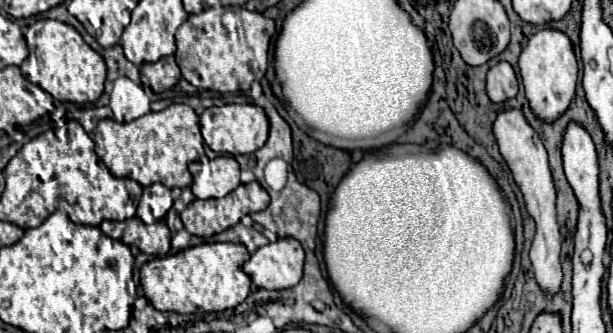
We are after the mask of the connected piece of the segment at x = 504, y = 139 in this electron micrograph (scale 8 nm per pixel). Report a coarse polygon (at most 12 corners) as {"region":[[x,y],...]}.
{"region":[[516,108],[492,132],[536,222],[530,260],[544,294],[560,292],[562,236],[540,136]]}

